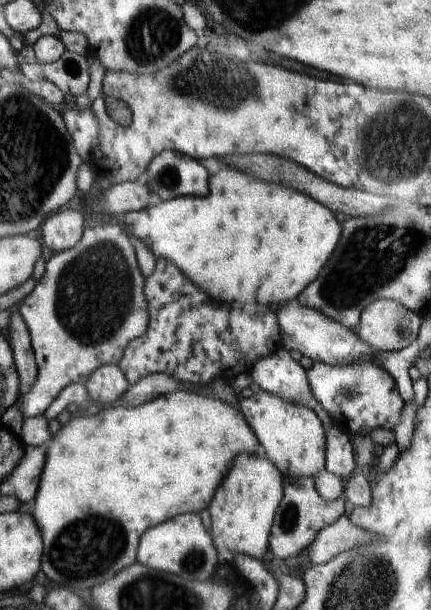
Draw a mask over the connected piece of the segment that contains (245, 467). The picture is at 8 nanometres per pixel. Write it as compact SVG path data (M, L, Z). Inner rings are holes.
M239 455L239 463L235 463L235 467L227 473L227 479L223 479L219 495L215 495L215 500L207 506L211 535L214 536L221 564L233 564L238 553L263 559L265 551L268 551L270 527L283 497L282 473L275 464L271 465L267 459L257 455Z

